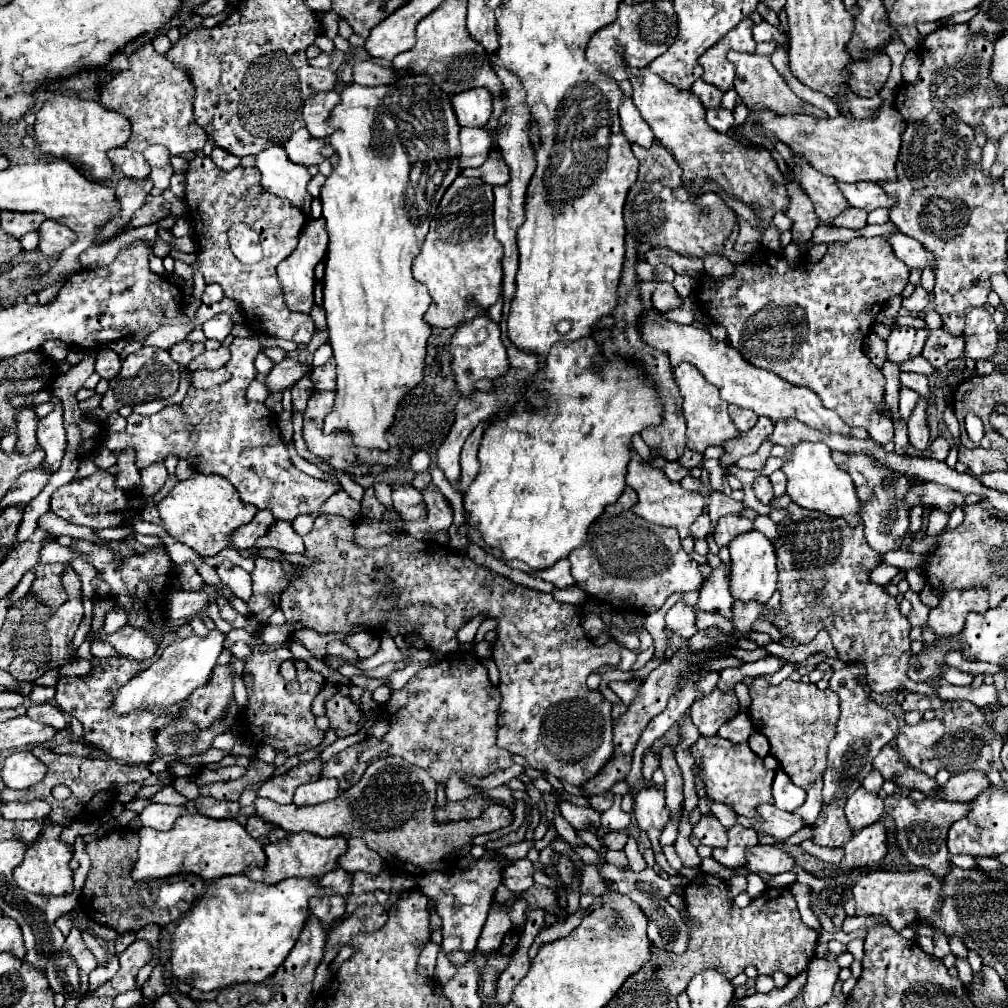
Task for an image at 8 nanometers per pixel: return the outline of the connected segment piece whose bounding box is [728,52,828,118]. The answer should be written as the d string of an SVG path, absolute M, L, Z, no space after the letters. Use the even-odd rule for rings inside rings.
M728 52L728 60L736 66L736 80L734 90L742 98L742 102L754 110L772 110L774 114L812 114L816 118L828 118L822 110L814 108L812 104L800 100L786 84L786 80L776 72L776 68L770 62L770 56L758 56L758 54L744 54L744 52Z

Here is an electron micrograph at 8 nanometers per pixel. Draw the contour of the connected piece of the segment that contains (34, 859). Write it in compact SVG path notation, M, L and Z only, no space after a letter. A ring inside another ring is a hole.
M44 818L42 822L44 822L42 832L38 834L36 844L32 844L26 850L24 862L14 870L14 880L22 890L28 890L34 894L70 894L74 886L72 886L72 870L68 862L72 860L74 848L72 844L66 844L60 840L60 834L68 824L54 824L48 818Z

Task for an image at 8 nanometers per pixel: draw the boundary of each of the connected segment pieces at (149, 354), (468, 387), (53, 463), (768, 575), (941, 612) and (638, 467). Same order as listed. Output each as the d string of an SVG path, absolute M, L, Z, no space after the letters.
M152 346L140 348L122 362L122 370L114 380L110 380L110 388L104 394L100 406L106 414L112 414L118 412L122 406L134 406L142 402L168 398L178 390L178 380L180 380L180 364L176 364L166 350Z
M480 314L474 320L458 326L458 330L450 342L450 352L454 356L452 368L454 368L456 384L458 384L458 390L462 392L462 396L468 396L476 390L474 388L476 380L480 380L480 378L494 380L498 376L504 376L510 368L508 358L506 358L506 348L500 340L500 326L494 324L486 314Z
M54 394L50 396L50 402L54 404L54 410L38 422L38 444L44 448L46 456L42 462L42 470L48 474L54 474L60 468L60 462L64 458L64 444L66 444L66 430L64 430L64 420L62 420L62 400L56 398Z
M750 530L746 534L736 536L736 540L730 542L730 556L732 556L732 574L730 574L730 592L734 600L748 602L768 602L770 596L776 592L776 554L772 542L760 534L758 530Z
M984 586L970 590L950 590L944 592L940 604L930 610L928 626L938 636L960 634L966 622L968 612L986 612L988 610L988 590Z
M632 452L632 460L630 460L630 466L628 466L628 476L626 476L626 484L632 486L636 490L636 494L638 494L638 504L632 508L632 512L638 514L638 516L642 516L648 522L658 524L658 526L672 526L672 528L676 528L678 534L680 534L680 540L684 540L688 536L690 524L706 508L706 502L704 502L704 496L702 494L684 490L680 486L680 482L668 480L668 476L662 470L650 466L650 464L644 466L640 462L640 456L636 452Z

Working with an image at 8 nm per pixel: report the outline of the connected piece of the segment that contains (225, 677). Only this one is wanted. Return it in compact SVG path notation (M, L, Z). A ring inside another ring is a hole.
M218 666L208 684L192 692L186 702L190 706L184 710L182 718L190 718L198 728L208 728L216 718L224 714L232 698L232 674L228 666Z

